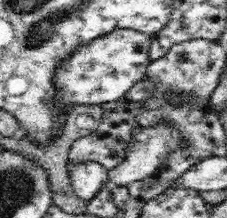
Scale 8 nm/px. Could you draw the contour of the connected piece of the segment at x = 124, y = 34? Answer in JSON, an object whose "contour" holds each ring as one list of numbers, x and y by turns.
{"contour":[[115,29,107,35,95,37,87,45,79,45,56,69,55,108,67,115,74,105,103,104,121,99,135,83,145,78,150,63,151,40,151,36,135,29]]}

